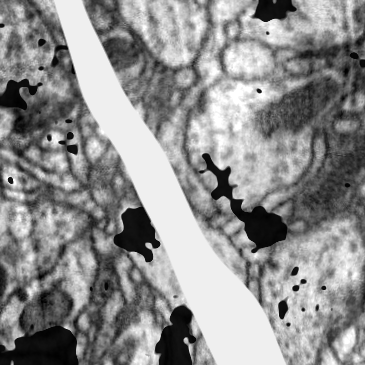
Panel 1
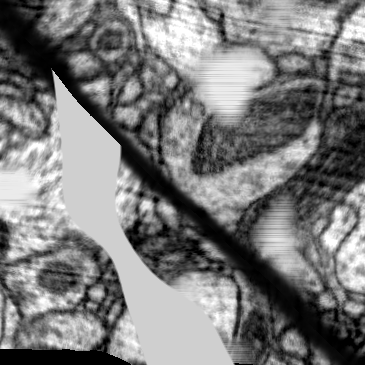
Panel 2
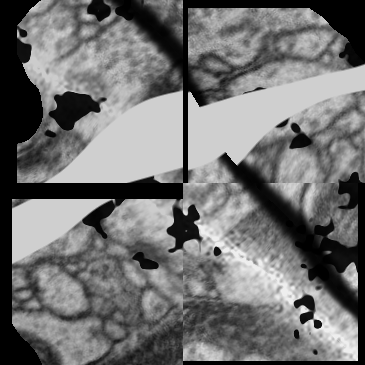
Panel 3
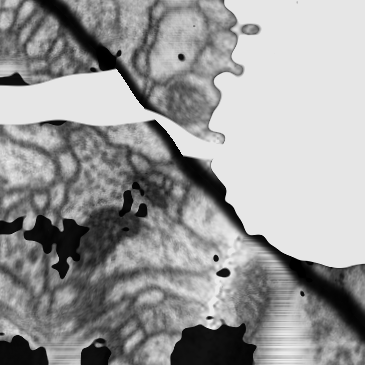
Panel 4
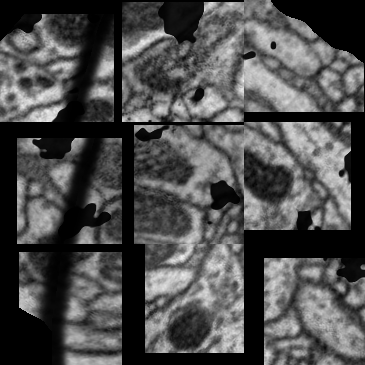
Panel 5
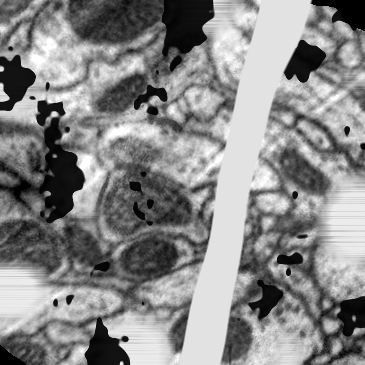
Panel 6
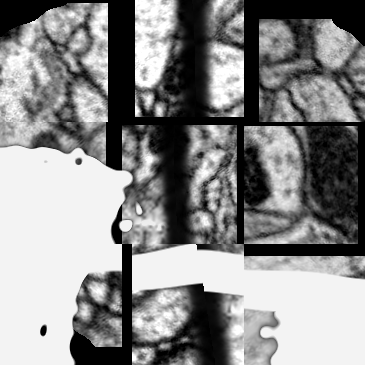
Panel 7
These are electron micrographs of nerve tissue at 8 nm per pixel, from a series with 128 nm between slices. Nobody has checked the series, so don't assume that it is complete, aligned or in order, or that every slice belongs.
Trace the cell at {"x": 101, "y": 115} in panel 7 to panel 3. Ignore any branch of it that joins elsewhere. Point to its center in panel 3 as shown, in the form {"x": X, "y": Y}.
{"x": 309, "y": 45}

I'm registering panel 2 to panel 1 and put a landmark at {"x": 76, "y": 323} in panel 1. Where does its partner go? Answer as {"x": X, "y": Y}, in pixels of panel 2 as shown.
{"x": 88, "y": 288}

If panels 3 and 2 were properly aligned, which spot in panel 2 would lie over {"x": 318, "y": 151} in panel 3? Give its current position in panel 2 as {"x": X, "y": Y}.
{"x": 193, "y": 11}

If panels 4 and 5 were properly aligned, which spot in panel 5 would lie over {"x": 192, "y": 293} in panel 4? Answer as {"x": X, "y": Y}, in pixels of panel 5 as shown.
{"x": 248, "y": 101}

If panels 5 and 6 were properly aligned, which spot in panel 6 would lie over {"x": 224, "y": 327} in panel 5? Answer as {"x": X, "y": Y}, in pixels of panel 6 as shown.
{"x": 267, "y": 337}

